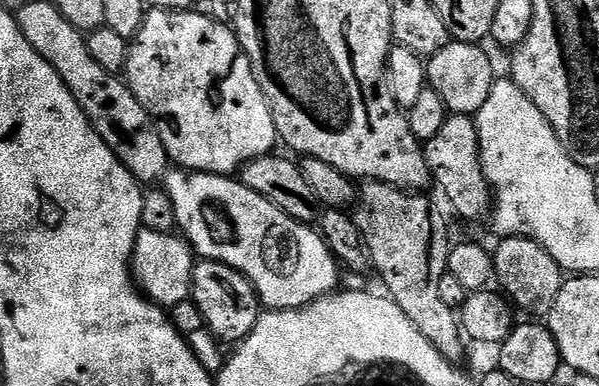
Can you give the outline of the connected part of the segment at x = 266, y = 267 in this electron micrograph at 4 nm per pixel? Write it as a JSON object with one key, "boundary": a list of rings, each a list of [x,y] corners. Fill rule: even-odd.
{"boundary":[[[205,171],[192,172],[189,179],[169,179],[163,183],[164,191],[174,203],[176,226],[180,234],[188,239],[194,252],[201,259],[219,261],[239,273],[243,273],[257,290],[257,298],[262,308],[270,311],[294,311],[296,307],[306,307],[324,295],[338,290],[337,258],[329,252],[325,240],[310,224],[295,221],[283,213],[274,203],[267,201],[259,193],[247,189],[236,178],[228,175],[208,175]]]}

